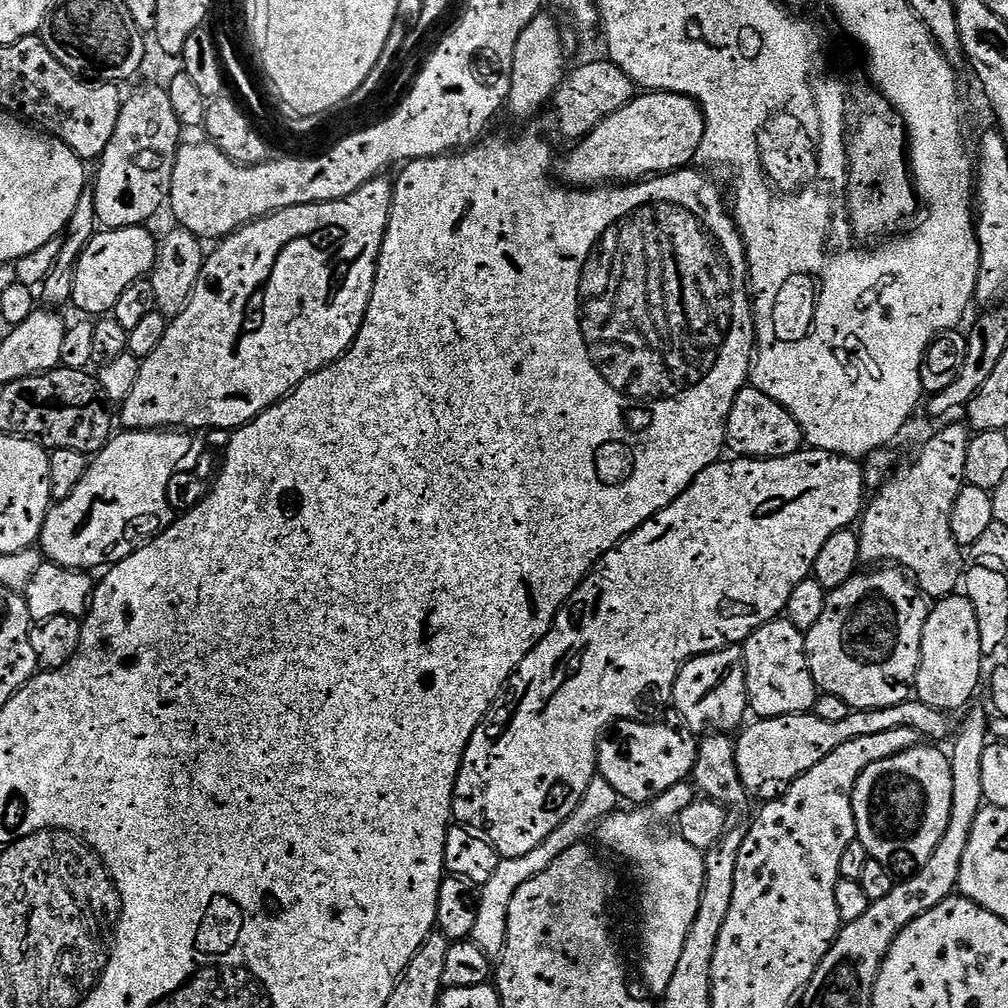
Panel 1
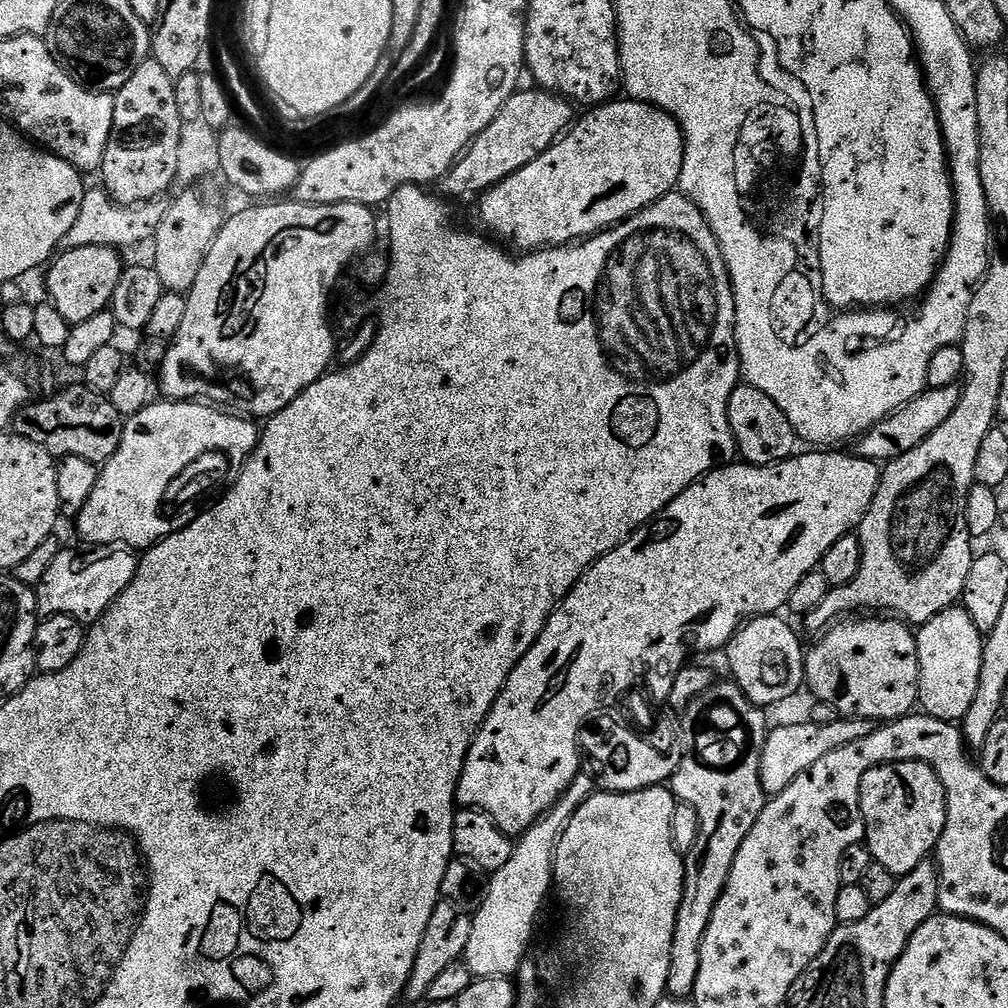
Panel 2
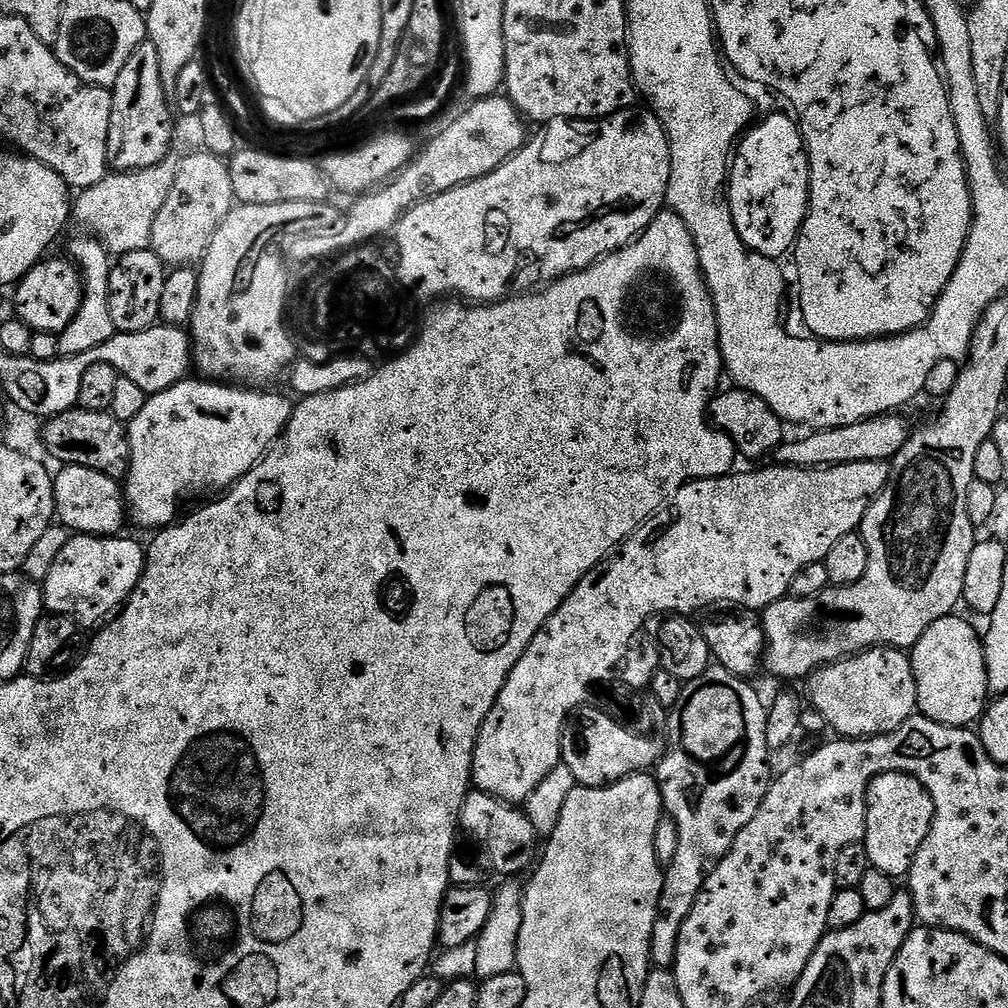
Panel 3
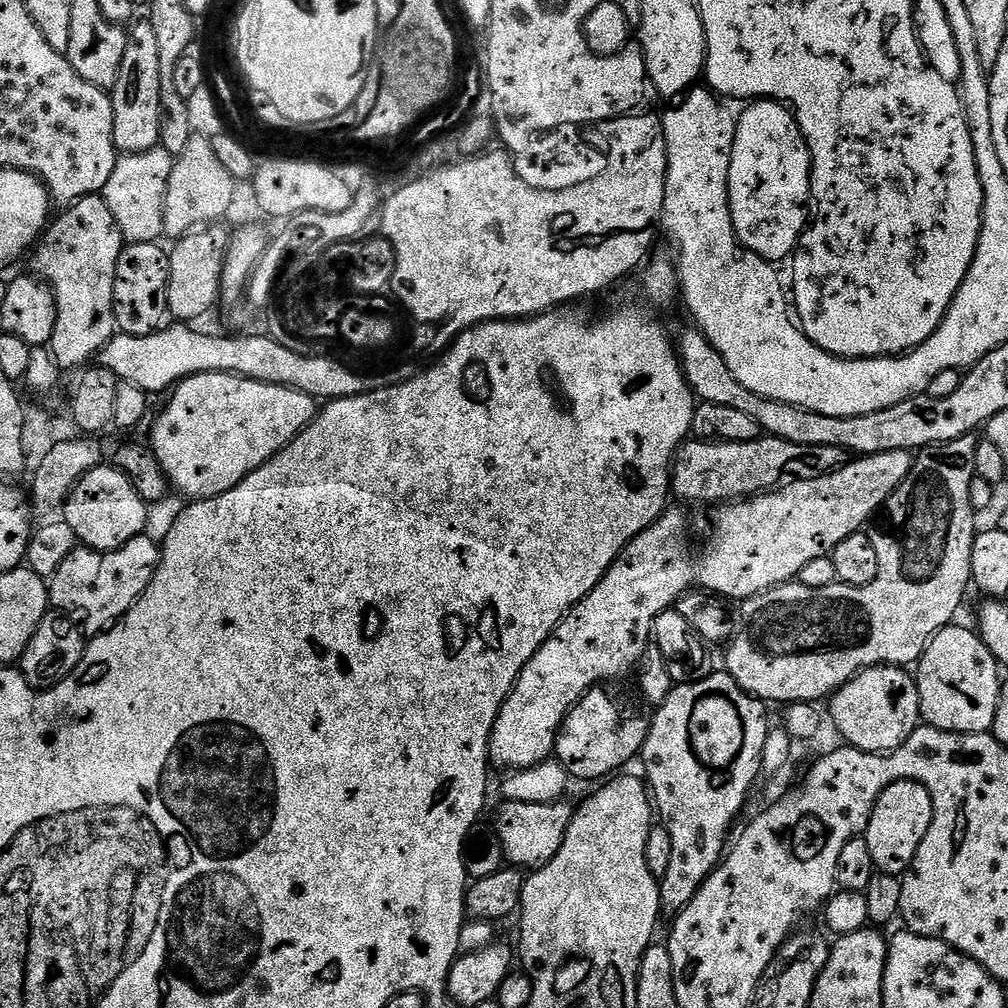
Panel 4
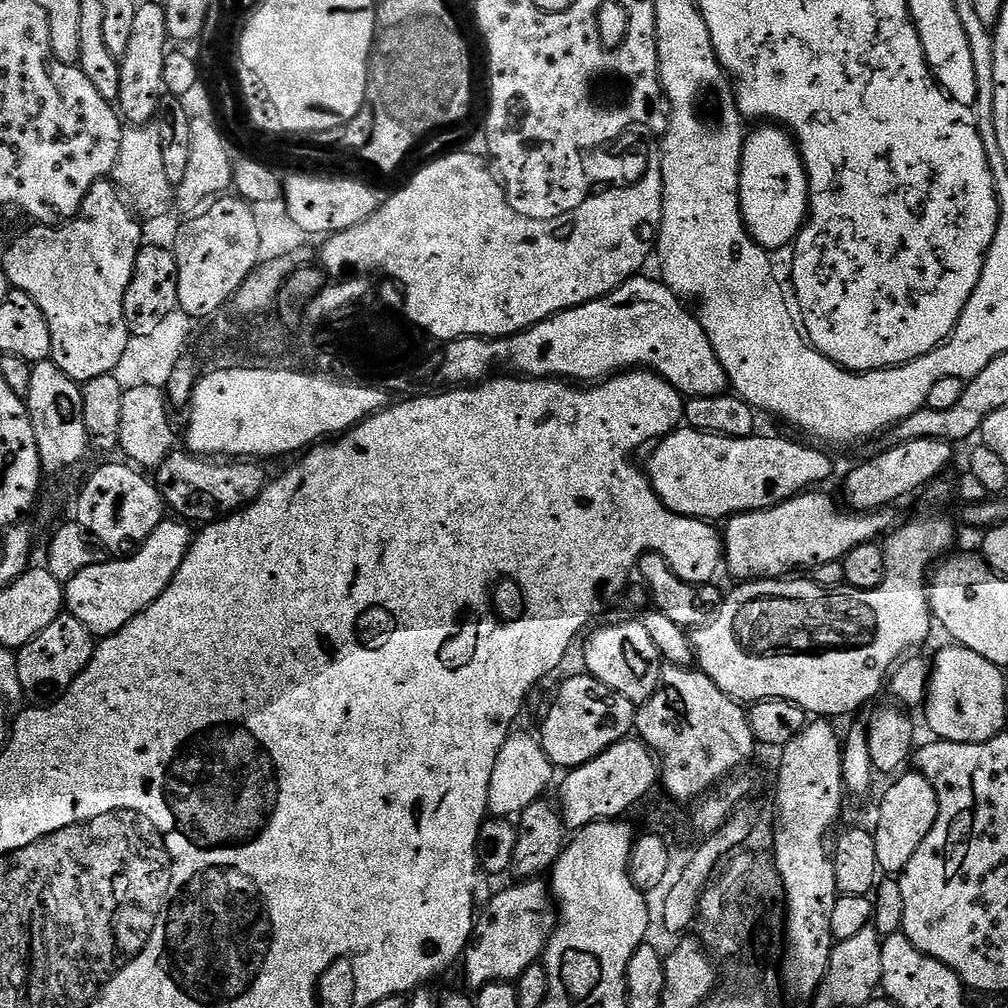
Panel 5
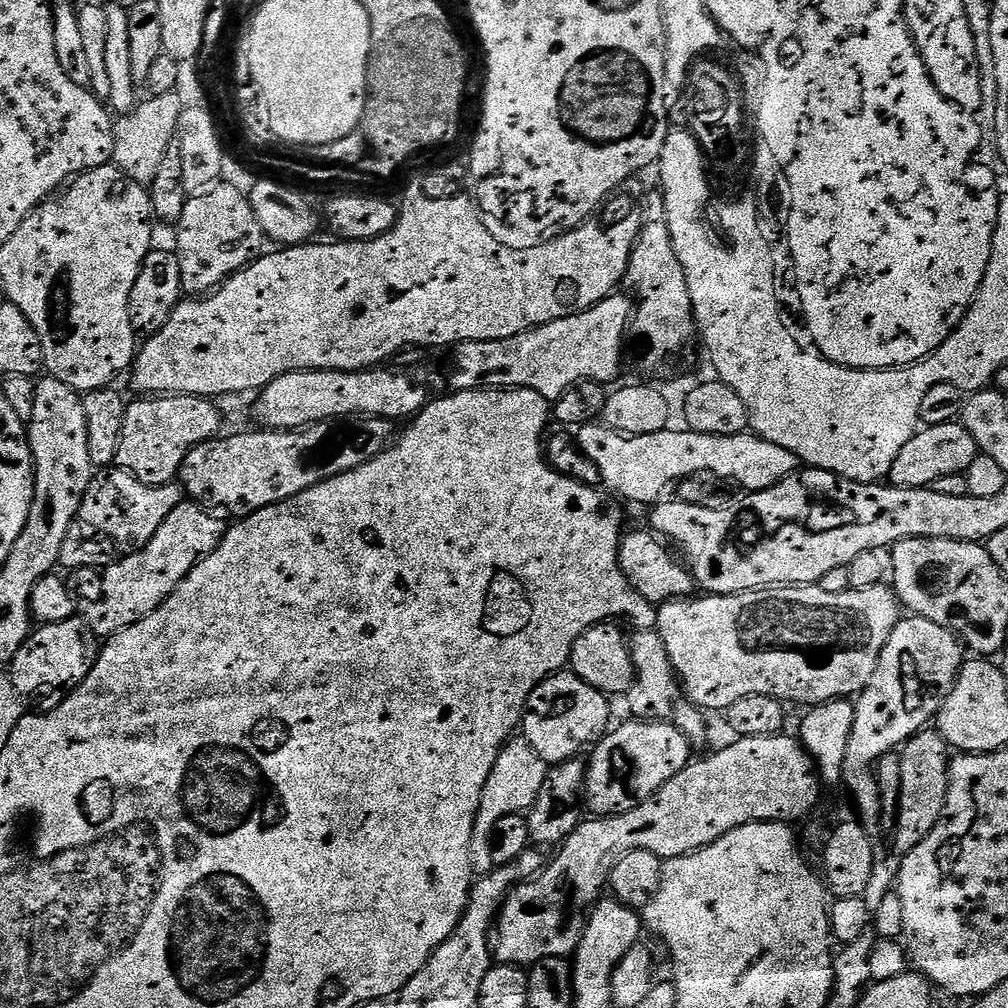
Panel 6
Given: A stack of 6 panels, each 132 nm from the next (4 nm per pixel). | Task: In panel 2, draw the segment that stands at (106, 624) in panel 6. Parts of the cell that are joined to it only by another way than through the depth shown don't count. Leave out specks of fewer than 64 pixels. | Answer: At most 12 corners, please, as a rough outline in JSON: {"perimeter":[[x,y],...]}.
{"perimeter":[[65,547],[34,588],[41,617],[91,626],[130,586],[129,549]]}

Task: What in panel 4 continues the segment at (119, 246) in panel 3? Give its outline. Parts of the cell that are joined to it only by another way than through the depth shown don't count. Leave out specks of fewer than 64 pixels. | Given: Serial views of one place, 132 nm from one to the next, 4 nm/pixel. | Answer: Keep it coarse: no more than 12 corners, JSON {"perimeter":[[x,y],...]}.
{"perimeter":[[121,155],[103,190],[129,244],[164,236],[173,156]]}

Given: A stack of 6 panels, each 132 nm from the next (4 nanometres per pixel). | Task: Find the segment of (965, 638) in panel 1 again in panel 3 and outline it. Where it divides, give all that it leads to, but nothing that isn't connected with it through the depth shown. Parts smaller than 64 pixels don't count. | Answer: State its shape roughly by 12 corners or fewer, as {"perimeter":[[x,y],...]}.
{"perimeter":[[960,614],[910,650],[919,715],[975,725],[990,703],[984,641]]}

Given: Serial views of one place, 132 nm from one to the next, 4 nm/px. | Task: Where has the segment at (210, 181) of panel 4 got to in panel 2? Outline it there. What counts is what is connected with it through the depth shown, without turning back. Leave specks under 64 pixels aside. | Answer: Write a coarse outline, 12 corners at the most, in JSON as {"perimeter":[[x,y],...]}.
{"perimeter":[[216,188],[165,207],[154,237],[162,286],[187,294],[226,219]]}

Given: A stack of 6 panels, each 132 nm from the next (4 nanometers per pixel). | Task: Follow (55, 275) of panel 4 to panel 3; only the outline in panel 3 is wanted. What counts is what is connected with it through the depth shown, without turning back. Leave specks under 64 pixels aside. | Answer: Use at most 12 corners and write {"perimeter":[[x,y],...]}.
{"perimeter":[[95,236],[67,255],[84,301],[59,333],[60,356],[86,354],[117,333],[110,318],[113,261]]}

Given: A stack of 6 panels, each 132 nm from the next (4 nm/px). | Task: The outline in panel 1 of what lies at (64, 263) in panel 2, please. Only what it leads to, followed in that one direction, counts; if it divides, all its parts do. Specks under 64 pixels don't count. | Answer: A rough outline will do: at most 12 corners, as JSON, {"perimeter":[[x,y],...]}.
{"perimeter":[[147,227],[97,231],[77,264],[71,303],[104,318],[151,277]]}

